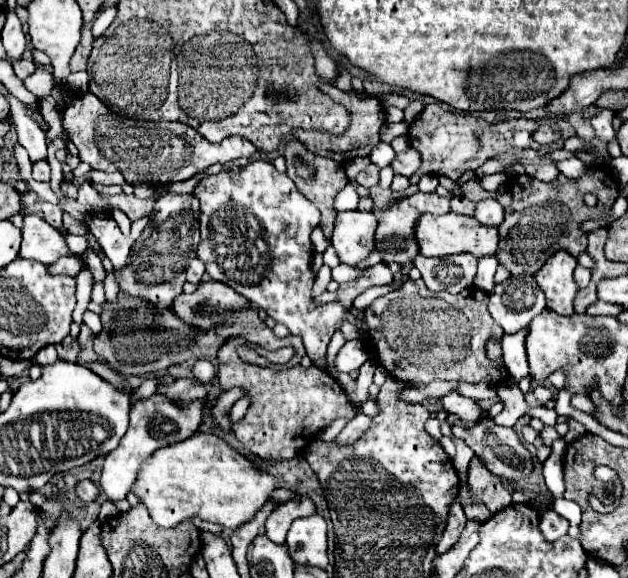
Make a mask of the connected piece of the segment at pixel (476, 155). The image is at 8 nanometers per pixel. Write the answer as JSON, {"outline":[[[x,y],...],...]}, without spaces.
{"outline":[[[428,104],[424,112],[410,124],[408,138],[410,144],[422,154],[422,166],[420,170],[410,178],[412,184],[420,180],[424,174],[434,174],[434,176],[446,176],[452,180],[458,180],[464,172],[476,170],[482,166],[488,158],[498,156],[498,154],[516,154],[518,150],[525,148],[536,148],[538,144],[532,140],[530,132],[524,130],[524,142],[518,142],[518,126],[516,120],[506,120],[498,124],[488,124],[486,120],[468,116],[468,114],[454,114],[440,104]]]}

